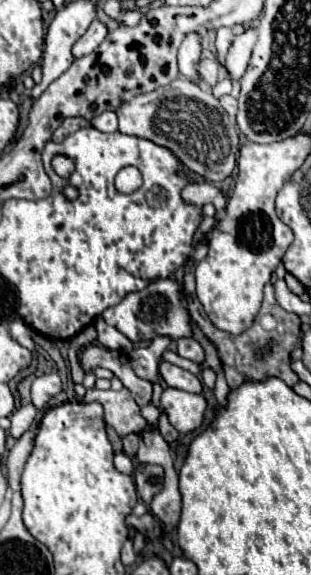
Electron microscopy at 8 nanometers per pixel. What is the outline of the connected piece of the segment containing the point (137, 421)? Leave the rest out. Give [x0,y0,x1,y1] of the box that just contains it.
[82,389,158,437]

